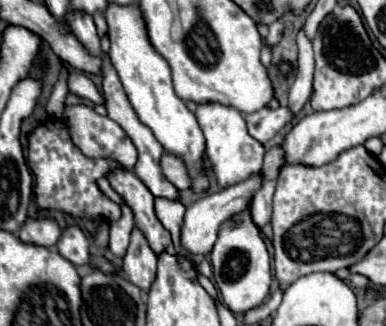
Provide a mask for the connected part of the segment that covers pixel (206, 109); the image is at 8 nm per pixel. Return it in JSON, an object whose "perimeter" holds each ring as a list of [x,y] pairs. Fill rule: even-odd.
{"perimeter":[[[199,104],[195,114],[207,140],[207,158],[213,166],[213,174],[219,188],[229,188],[261,172],[265,148],[261,142],[253,140],[253,136],[247,132],[245,118],[241,112],[223,104]]]}

